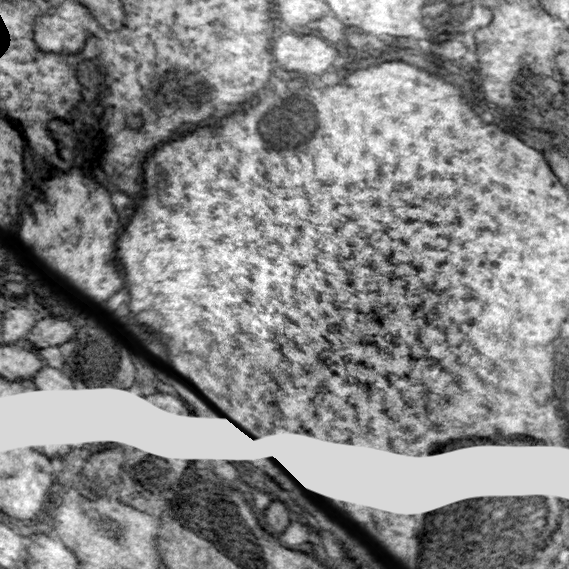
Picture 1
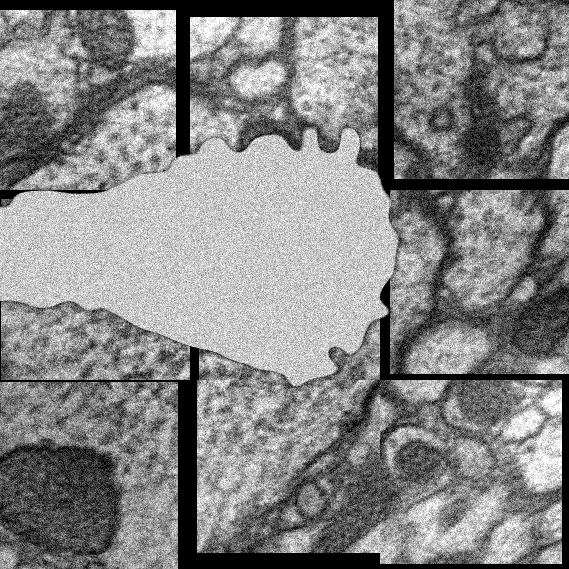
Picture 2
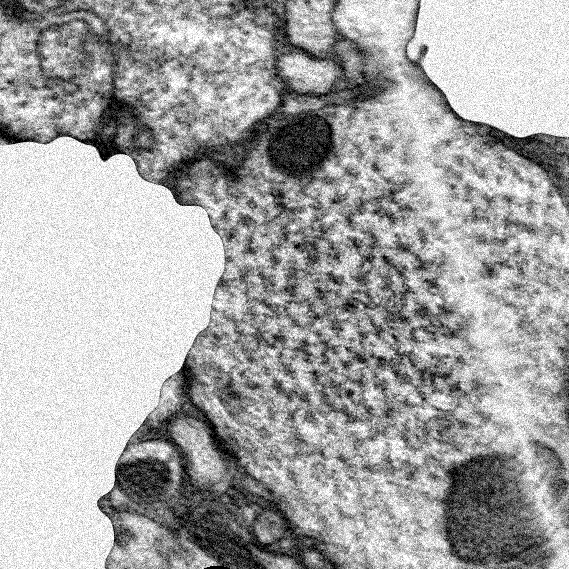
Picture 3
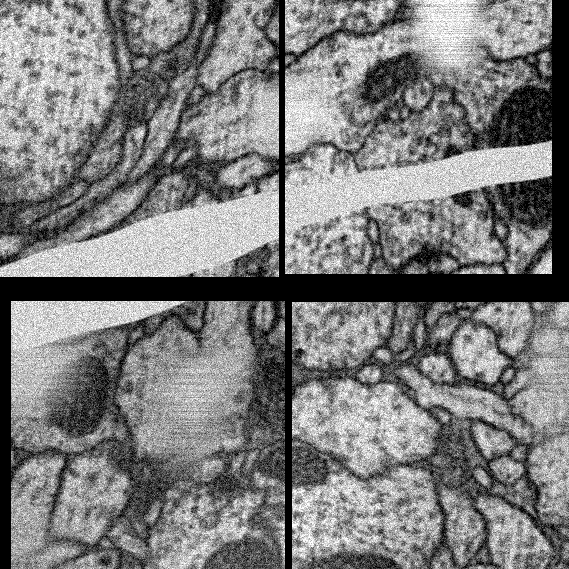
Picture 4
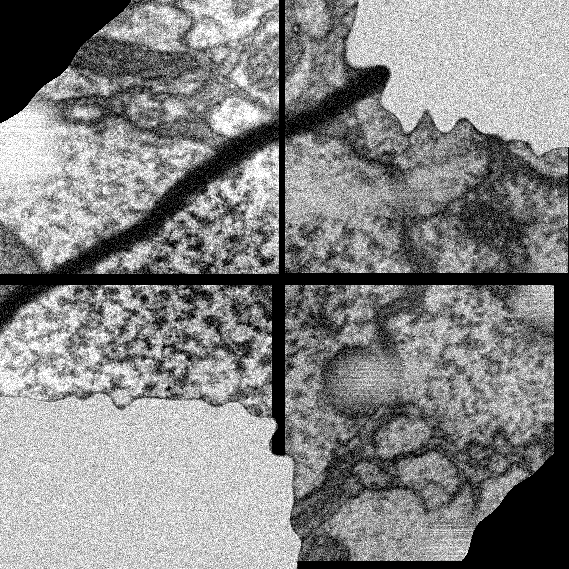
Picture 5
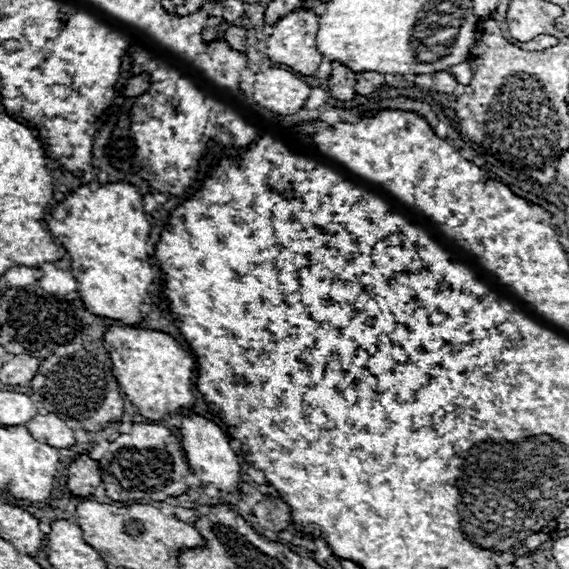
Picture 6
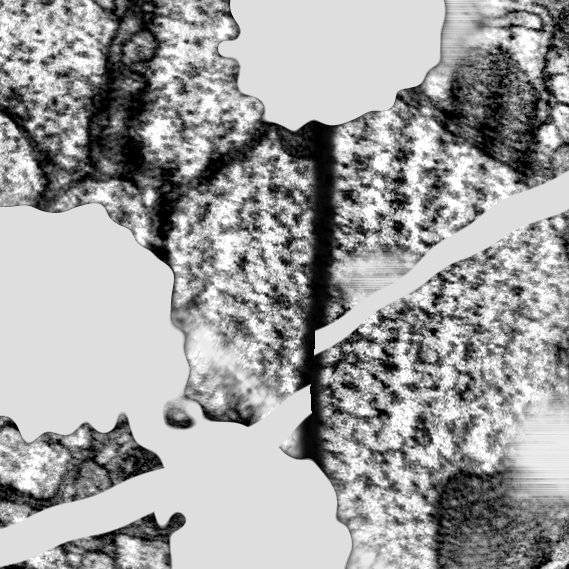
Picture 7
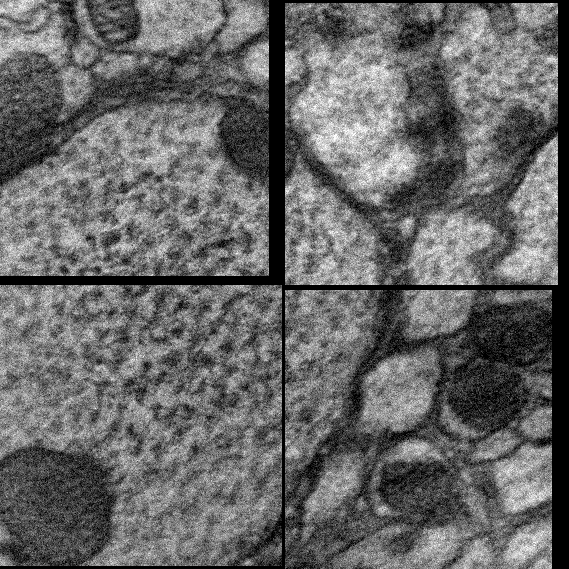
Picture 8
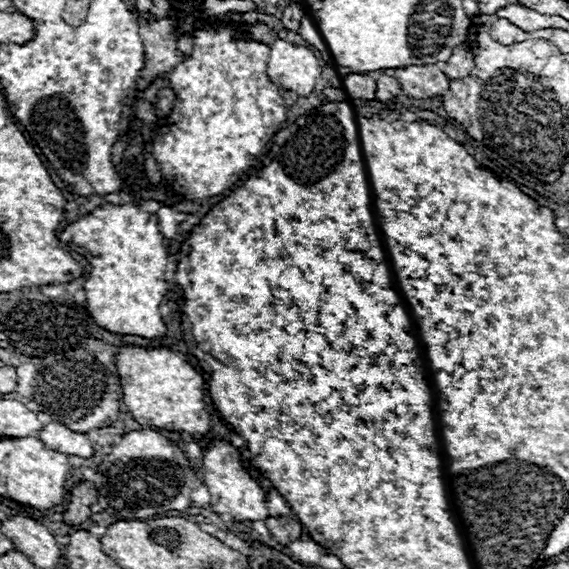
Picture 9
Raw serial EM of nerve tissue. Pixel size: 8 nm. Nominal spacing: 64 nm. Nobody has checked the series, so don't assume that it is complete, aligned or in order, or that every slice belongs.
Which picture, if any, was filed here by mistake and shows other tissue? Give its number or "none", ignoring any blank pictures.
4

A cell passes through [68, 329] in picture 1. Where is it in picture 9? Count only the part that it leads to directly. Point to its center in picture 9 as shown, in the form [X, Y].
[3, 380]

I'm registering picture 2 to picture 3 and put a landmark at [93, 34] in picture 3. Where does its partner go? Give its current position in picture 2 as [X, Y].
[492, 14]

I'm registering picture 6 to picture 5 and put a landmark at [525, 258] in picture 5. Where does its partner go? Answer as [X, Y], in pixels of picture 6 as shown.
[112, 96]

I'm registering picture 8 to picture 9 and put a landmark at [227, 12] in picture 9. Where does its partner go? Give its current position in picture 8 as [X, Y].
[352, 21]

